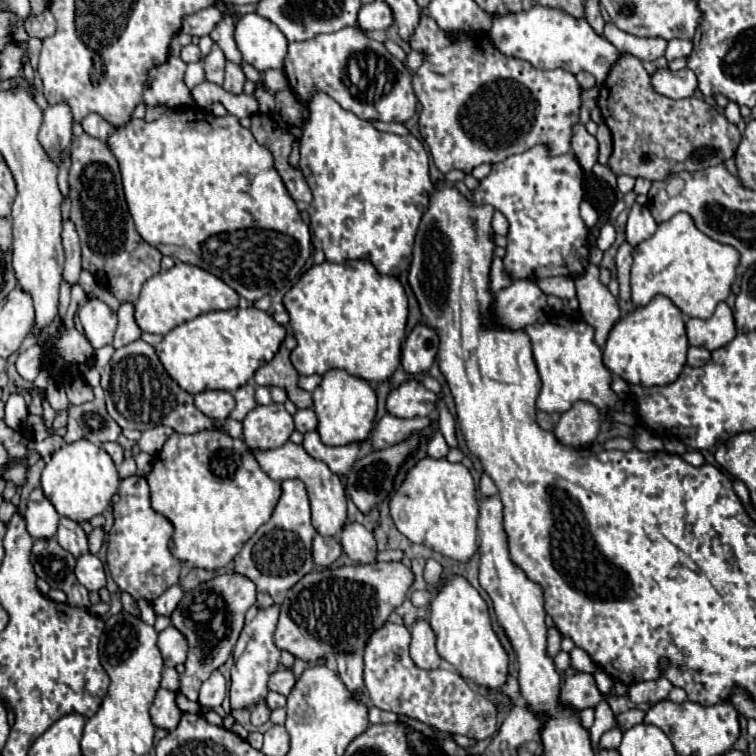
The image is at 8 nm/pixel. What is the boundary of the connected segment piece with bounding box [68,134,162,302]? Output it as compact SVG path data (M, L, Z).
M88 134L74 136L70 146L70 160L70 220L76 224L76 230L80 234L82 266L90 270L92 276L102 286L106 286L120 302L136 302L142 284L150 276L160 272L162 254L154 246L144 242L134 228L122 192L118 160L110 152L110 148Z

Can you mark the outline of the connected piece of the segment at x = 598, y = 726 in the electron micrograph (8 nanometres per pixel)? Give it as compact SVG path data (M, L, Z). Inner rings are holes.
M600 702L594 710L596 710L596 720L594 720L594 726L590 728L590 742L592 742L592 750L598 752L600 750L600 736L616 726L616 718L606 702Z

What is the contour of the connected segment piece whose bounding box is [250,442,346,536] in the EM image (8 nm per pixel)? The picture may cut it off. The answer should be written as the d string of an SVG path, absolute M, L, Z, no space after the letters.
M286 442L280 448L270 448L270 450L250 448L250 452L254 454L256 462L270 478L274 478L278 482L284 482L290 478L300 478L304 482L308 496L310 496L310 506L312 506L312 524L318 534L322 534L322 536L340 534L342 526L346 524L346 496L344 496L340 478L324 462L318 462L310 454L306 454L306 450L294 442Z

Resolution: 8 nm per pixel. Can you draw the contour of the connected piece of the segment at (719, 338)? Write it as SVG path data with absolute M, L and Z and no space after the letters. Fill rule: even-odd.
M720 302L714 314L706 320L690 318L686 322L686 332L690 346L700 346L710 352L726 346L738 334L734 326L732 310L726 306L726 302Z

